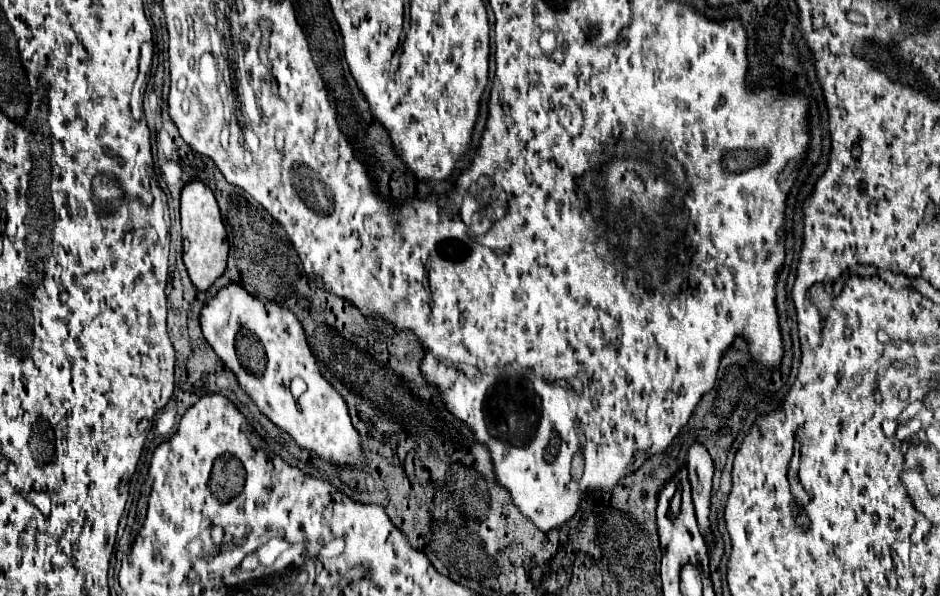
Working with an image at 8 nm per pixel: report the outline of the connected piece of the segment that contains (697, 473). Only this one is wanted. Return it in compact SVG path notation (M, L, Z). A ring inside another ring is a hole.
M693 443L689 447L689 481L691 481L691 493L693 493L693 505L697 511L699 529L705 535L707 541L711 541L709 533L709 497L711 497L711 485L713 485L713 459L705 445Z

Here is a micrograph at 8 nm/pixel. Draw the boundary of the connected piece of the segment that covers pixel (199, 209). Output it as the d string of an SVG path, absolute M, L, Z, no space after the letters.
M191 181L181 193L181 225L183 225L183 263L197 291L205 293L225 273L229 259L227 231L217 207L217 201L207 185Z

